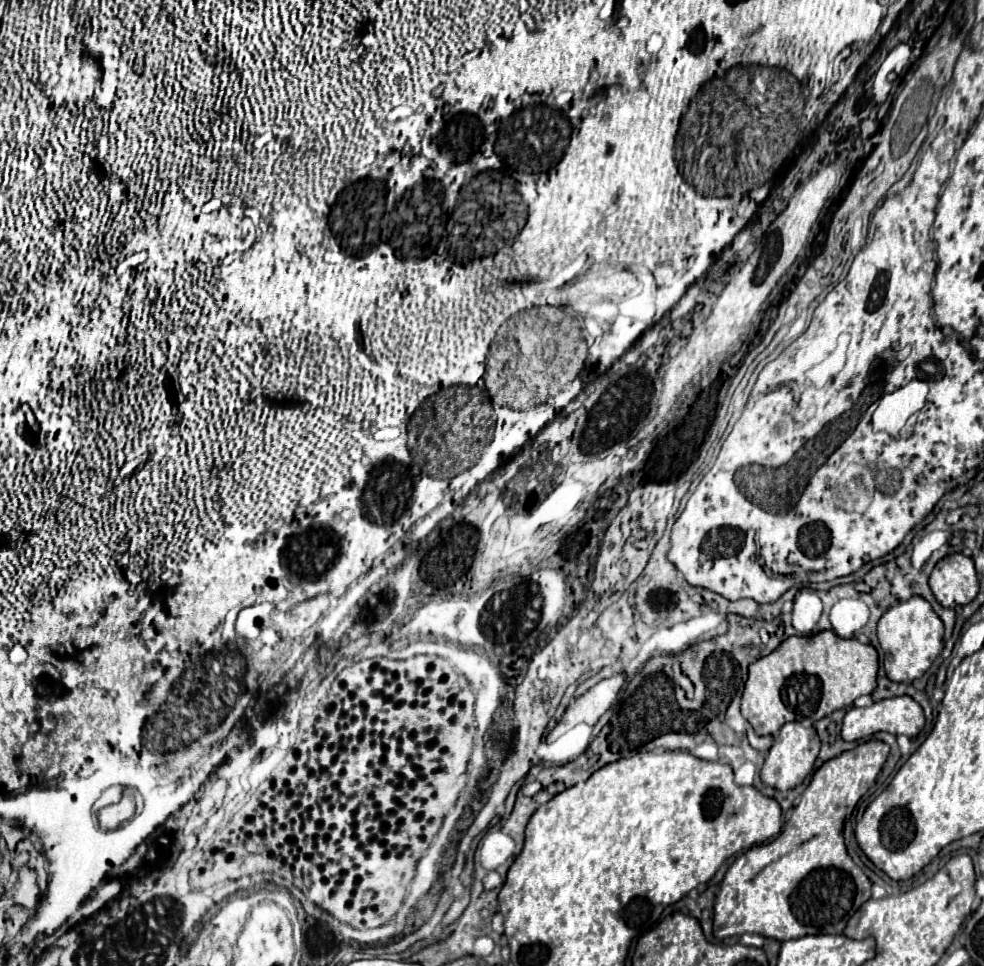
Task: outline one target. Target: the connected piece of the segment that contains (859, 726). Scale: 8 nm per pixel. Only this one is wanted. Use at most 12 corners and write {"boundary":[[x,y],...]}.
{"boundary":[[908,695],[844,715],[842,739],[858,741],[878,731],[916,737],[922,707]]}

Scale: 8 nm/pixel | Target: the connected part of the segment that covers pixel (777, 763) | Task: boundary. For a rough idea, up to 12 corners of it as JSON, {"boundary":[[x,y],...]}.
{"boundary":[[786,723],[762,765],[768,787],[788,791],[812,771],[814,727]]}

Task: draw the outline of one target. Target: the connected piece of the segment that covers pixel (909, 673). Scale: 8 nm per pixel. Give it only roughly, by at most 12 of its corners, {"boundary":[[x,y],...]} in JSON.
{"boundary":[[924,597],[878,621],[888,679],[912,683],[942,651]]}

